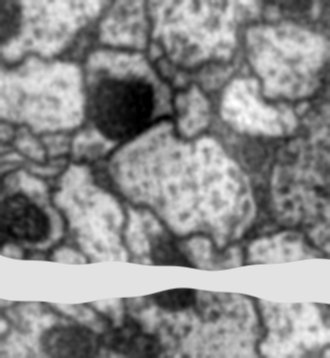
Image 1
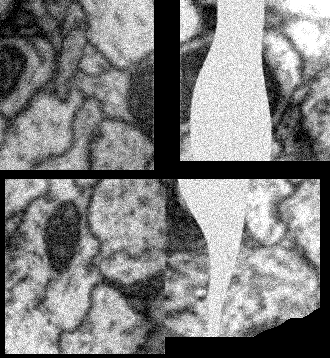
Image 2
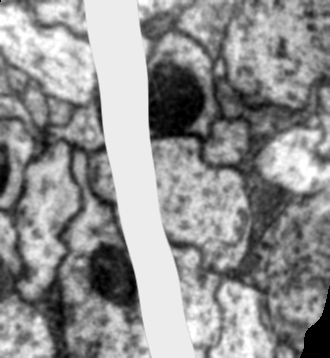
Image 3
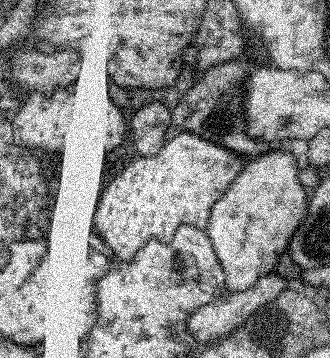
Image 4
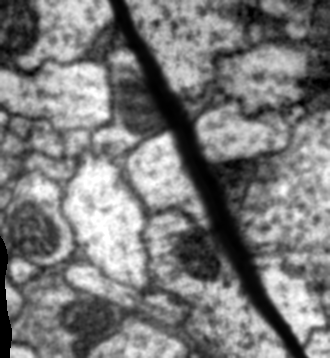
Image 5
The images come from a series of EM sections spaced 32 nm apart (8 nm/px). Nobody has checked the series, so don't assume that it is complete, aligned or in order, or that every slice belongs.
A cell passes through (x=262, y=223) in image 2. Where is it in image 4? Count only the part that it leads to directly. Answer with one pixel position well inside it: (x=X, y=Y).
(x=59, y=124)

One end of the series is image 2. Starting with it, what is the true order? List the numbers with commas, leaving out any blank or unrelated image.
2, 3, 1, 5, 4

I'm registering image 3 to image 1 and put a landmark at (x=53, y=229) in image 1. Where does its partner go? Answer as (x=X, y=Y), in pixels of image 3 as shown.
(x=5, y=196)

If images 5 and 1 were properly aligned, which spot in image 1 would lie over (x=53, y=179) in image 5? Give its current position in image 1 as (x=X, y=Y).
(x=38, y=176)

